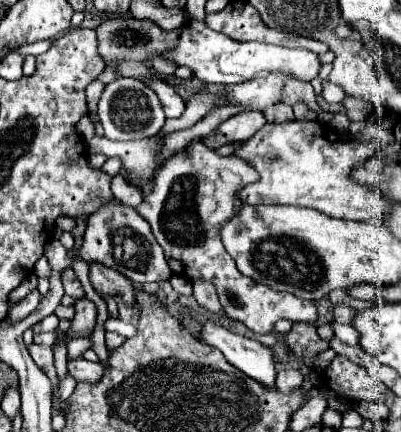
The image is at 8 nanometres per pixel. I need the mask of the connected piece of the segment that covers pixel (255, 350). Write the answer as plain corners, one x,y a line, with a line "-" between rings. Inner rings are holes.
201,322
201,338
213,348
221,350
229,364
237,366
243,374
257,380
265,388
275,388
273,354
257,340
239,336
217,322

